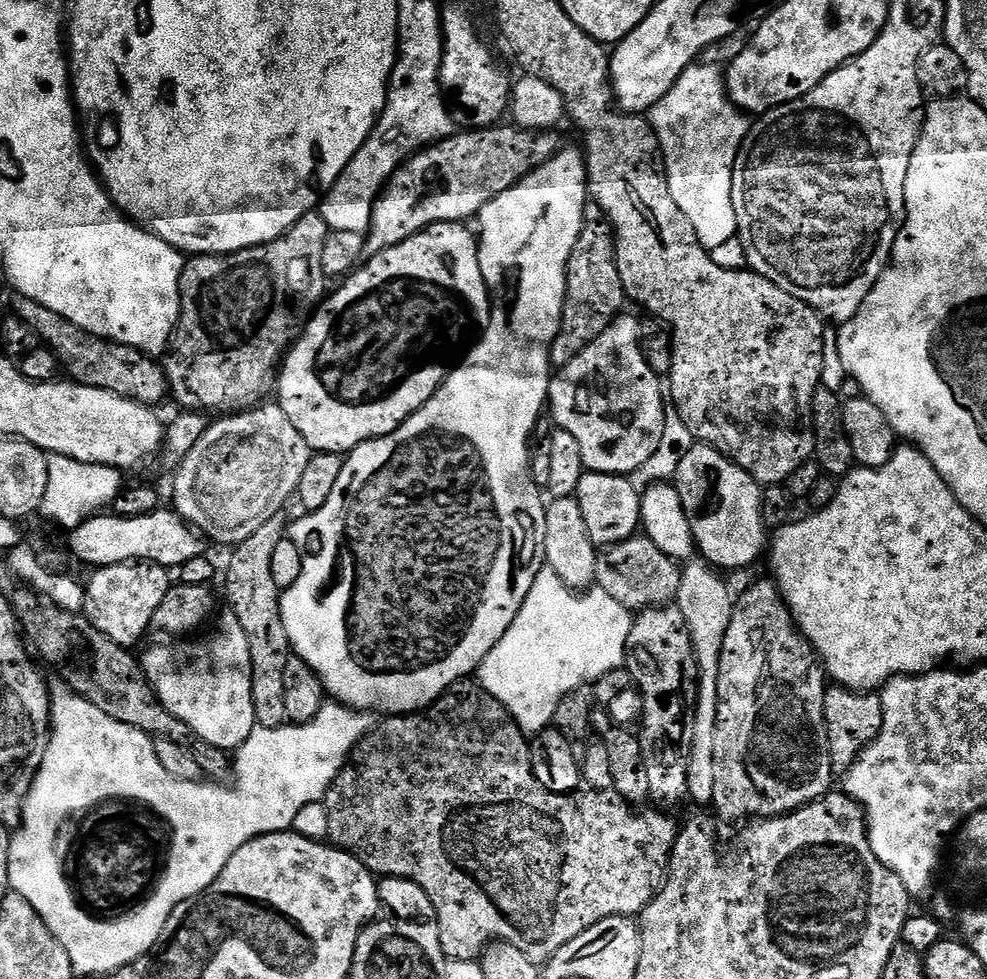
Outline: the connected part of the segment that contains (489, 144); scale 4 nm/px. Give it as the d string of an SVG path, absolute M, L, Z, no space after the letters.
M500 127L460 130L409 156L396 169L394 175L384 185L383 192L376 198L376 204L372 208L372 221L364 236L363 255L368 258L374 257L390 246L398 246L406 238L424 228L429 228L432 224L468 222L471 216L472 219L479 217L484 205L498 194L510 190L519 180L525 180L536 168L541 168L543 164L553 160L562 147L562 141L552 130Z

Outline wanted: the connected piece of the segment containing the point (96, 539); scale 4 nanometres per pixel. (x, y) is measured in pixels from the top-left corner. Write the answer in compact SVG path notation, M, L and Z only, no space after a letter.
M157 510L138 518L122 518L115 514L97 514L85 520L77 528L71 529L71 555L84 564L92 564L93 569L147 562L160 564L163 568L174 569L190 558L205 555L205 541L189 525L185 524L175 511Z

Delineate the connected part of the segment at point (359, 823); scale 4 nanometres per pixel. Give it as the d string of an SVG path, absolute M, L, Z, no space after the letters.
M465 678L459 680L456 684L451 684L444 692L443 696L437 698L435 704L428 705L427 708L419 712L409 712L407 714L392 714L387 717L385 724L373 727L364 737L356 743L352 749L352 754L348 758L343 770L336 775L336 780L329 786L328 792L324 795L322 801L326 810L326 822L328 823L327 839L331 841L337 848L341 848L343 852L349 852L351 856L356 856L369 870L380 878L395 878L398 880L412 880L419 886L421 893L425 888L428 891L423 894L430 903L433 900L444 900L444 904L435 904L434 910L440 917L440 941L442 942L442 950L446 953L449 961L463 960L475 961L478 953L483 949L484 945L489 943L493 938L508 940L514 946L518 946L518 950L522 950L526 954L526 958L537 962L547 962L556 951L562 946L566 946L566 942L574 942L574 938L578 938L578 934L582 934L586 930L590 930L590 926L594 926L598 922L602 922L611 916L627 916L629 918L639 917L644 911L647 904L656 897L656 893L664 887L664 882L668 874L668 861L672 859L672 847L676 841L678 833L678 824L675 824L668 816L663 816L660 812L636 812L632 813L633 805L625 800L619 792L611 791L591 791L577 790L575 792L551 792L546 790L546 786L542 786L542 782L538 782L538 778L532 769L532 750L530 747L529 737L516 724L516 719L506 710L506 706L502 706L502 702L498 702L498 698L494 698L479 683L473 682L471 679Z

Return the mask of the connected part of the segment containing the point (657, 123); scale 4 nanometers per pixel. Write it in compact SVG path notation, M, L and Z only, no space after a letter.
M697 62L684 69L684 72L674 82L674 86L669 90L659 102L650 110L650 123L652 129L656 132L656 137L660 140L660 150L662 153L662 167L668 178L668 189L674 198L674 202L678 202L678 210L682 210L682 214L686 214L686 218L690 222L690 226L694 230L694 234L698 238L698 242L706 249L711 250L714 247L725 245L725 243L738 236L736 231L736 215L734 214L734 202L732 201L732 171L734 170L734 162L736 156L740 153L742 142L748 136L750 120L745 113L741 112L731 100L728 99L728 90L726 87L726 76L723 71L720 72L712 64L703 64Z

